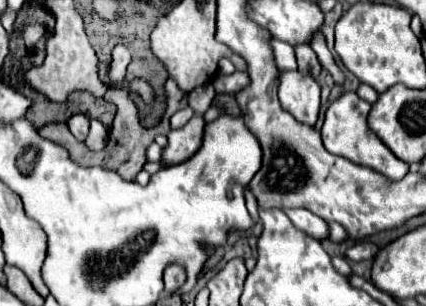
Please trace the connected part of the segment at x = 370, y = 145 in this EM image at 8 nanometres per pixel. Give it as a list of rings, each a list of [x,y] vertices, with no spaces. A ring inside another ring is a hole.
[[[342,92],[326,110],[326,118],[322,126],[322,142],[326,150],[332,154],[350,158],[360,166],[374,168],[390,180],[400,180],[404,178],[404,174],[408,174],[408,164],[396,158],[392,150],[388,150],[388,146],[384,146],[384,142],[380,142],[380,138],[376,138],[376,134],[368,128],[370,108],[372,104],[362,100],[356,92]]]

